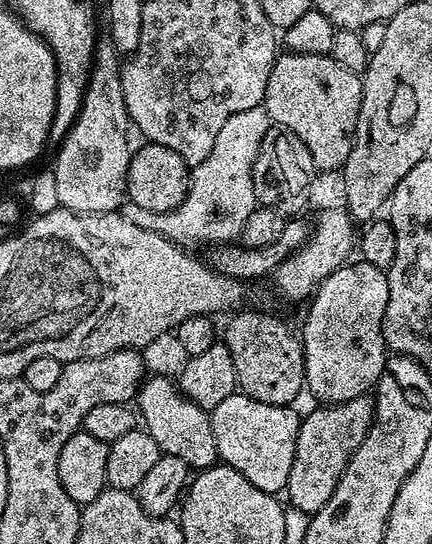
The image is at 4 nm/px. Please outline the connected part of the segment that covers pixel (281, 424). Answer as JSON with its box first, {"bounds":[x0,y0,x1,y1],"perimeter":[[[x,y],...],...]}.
{"bounds":[210,394,302,493],"perimeter":[[[243,394],[228,396],[210,412],[217,457],[238,470],[246,482],[254,482],[258,490],[283,493],[288,486],[290,466],[294,466],[294,450],[302,419],[296,410],[283,404],[258,402]]]}

